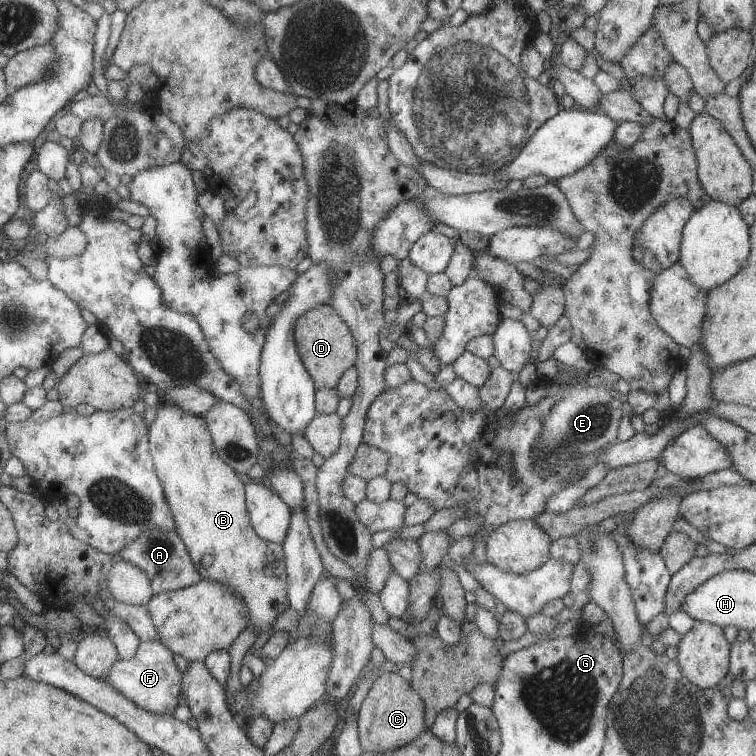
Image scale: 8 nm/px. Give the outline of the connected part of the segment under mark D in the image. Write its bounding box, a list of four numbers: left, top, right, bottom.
[294,305,355,389]

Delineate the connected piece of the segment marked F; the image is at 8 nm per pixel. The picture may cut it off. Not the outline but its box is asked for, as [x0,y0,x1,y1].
[103,641,182,715]

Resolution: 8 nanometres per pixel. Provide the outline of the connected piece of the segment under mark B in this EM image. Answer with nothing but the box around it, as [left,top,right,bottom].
[148,398,289,634]

